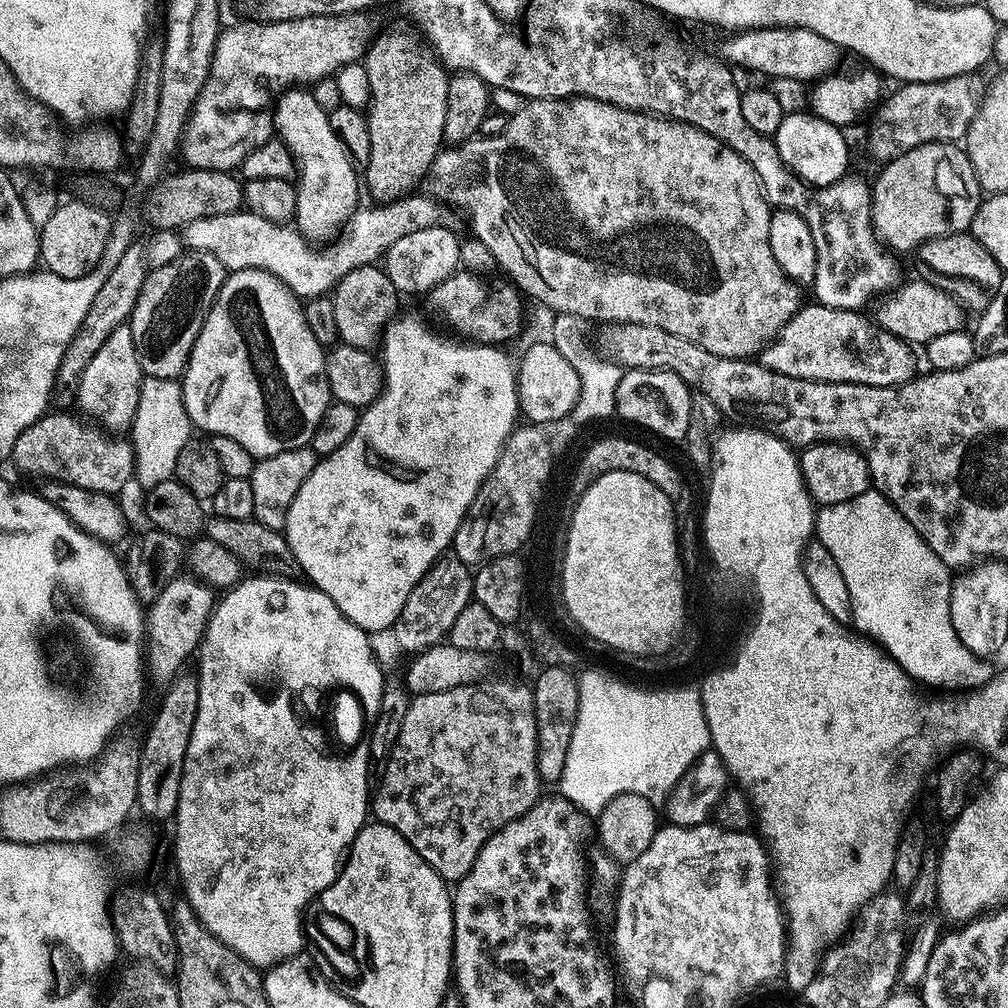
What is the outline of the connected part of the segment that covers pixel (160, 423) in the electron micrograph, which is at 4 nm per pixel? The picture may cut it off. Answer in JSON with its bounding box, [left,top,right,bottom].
[130,377,193,492]

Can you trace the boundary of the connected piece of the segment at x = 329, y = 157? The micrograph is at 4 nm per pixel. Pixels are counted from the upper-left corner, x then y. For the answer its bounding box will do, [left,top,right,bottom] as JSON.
[274,89,362,242]

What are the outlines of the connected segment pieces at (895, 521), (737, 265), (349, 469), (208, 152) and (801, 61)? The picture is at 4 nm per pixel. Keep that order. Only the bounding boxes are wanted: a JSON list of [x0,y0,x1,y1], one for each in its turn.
[[815,490,994,690],[504,99,798,360],[283,314,521,634],[182,62,250,171],[718,28,842,82]]

